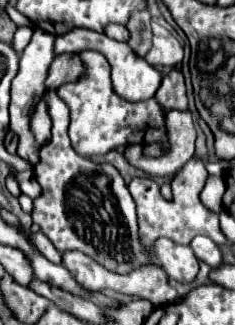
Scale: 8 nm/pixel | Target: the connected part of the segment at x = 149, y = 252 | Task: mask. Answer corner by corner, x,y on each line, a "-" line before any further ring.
55,89
45,91
43,99
53,127
51,139
43,145
41,159
35,167
35,177
43,187
43,195
33,201
33,223
41,227
59,253
79,251
113,273
125,275
143,265
157,265
169,273
171,279
193,281
199,263
191,247
183,247
171,239
157,239
151,249
145,249
137,231
135,201
119,171
113,165
95,165
77,155
69,141
69,107

